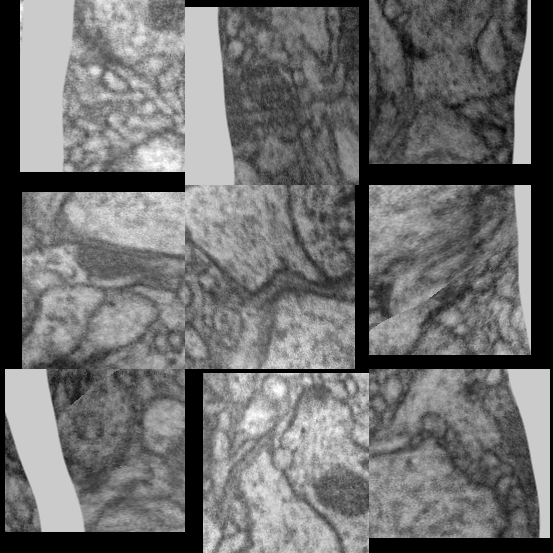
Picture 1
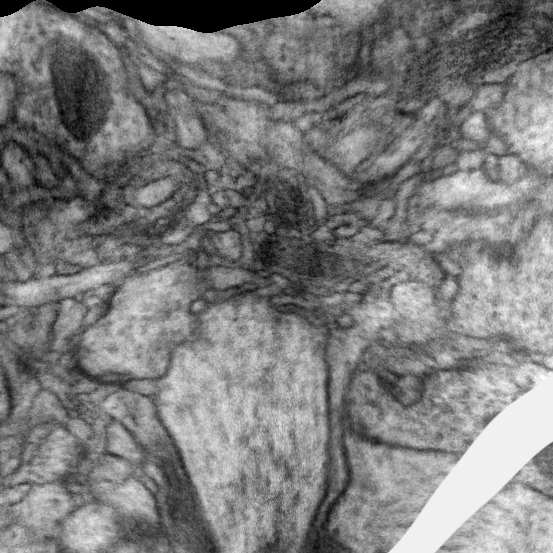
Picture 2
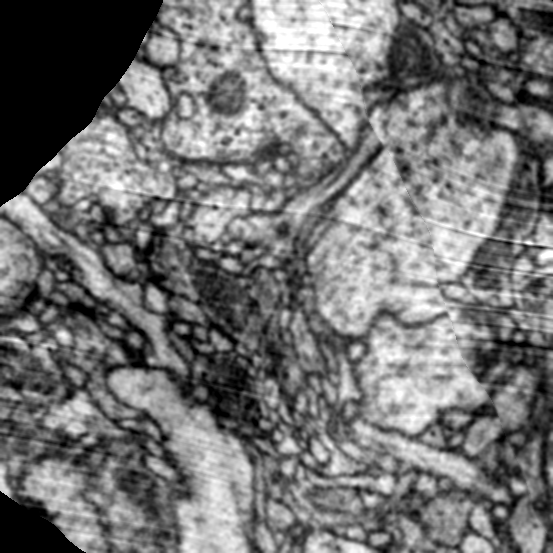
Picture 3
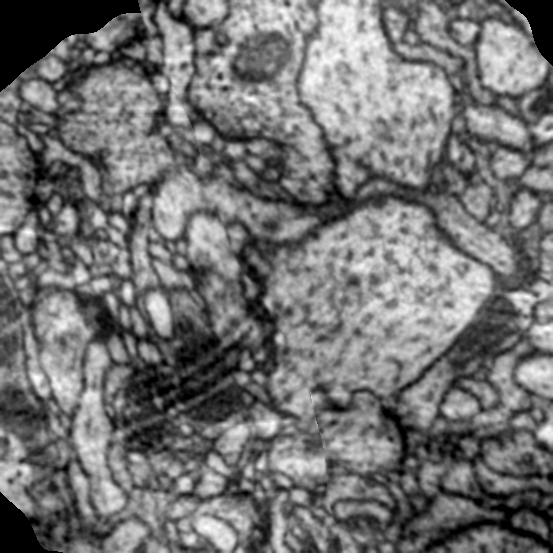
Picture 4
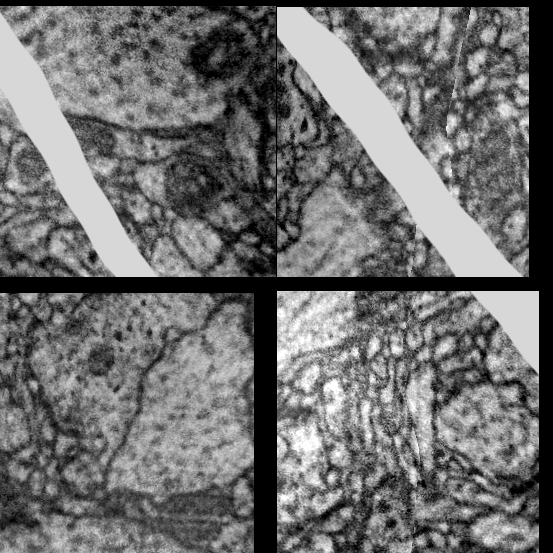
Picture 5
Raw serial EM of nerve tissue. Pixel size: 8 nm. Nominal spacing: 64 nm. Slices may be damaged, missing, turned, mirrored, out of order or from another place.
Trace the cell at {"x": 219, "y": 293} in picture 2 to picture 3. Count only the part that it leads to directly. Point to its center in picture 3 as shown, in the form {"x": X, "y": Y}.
{"x": 348, "y": 389}

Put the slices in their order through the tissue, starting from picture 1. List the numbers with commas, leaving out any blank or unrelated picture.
1, 4, 2, 3, 5

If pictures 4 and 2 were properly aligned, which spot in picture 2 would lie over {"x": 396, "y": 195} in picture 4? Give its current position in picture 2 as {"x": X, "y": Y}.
{"x": 324, "y": 498}

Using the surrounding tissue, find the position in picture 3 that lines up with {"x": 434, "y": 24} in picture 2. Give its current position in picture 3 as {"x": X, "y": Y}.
{"x": 18, "y": 415}

